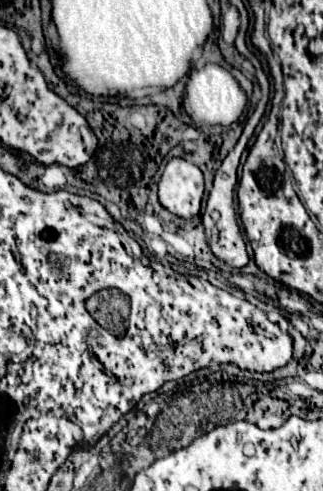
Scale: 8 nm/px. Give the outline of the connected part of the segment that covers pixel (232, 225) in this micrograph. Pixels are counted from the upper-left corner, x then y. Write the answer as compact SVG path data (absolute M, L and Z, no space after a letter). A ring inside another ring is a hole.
M229 153L215 173L215 183L213 183L213 189L207 199L207 209L203 213L203 225L205 225L207 243L209 243L211 251L215 253L215 257L223 259L229 267L241 269L249 263L249 255L247 255L247 247L245 247L245 240L237 220L234 202L238 165L239 163L231 163L231 153Z

